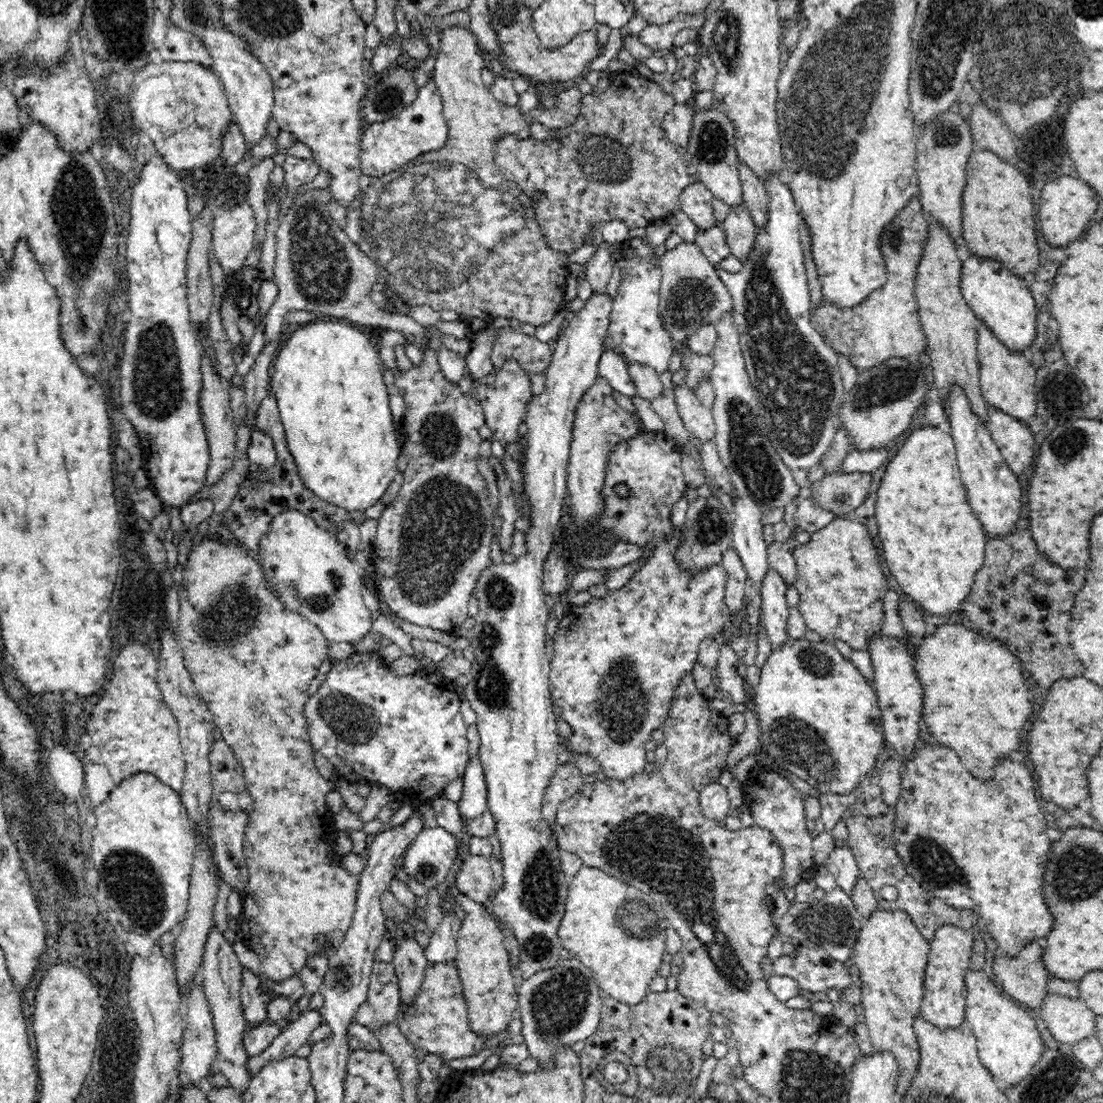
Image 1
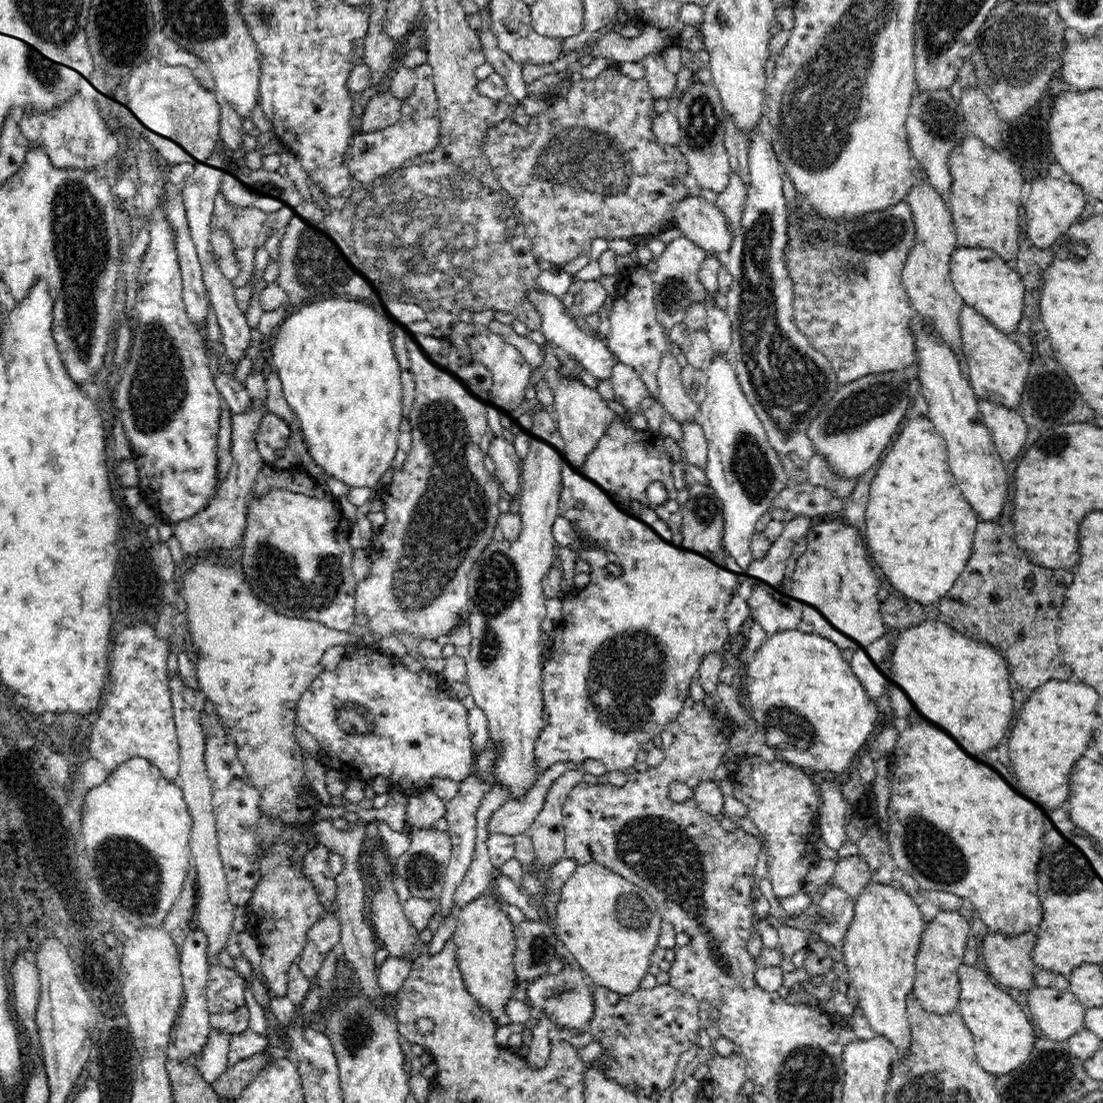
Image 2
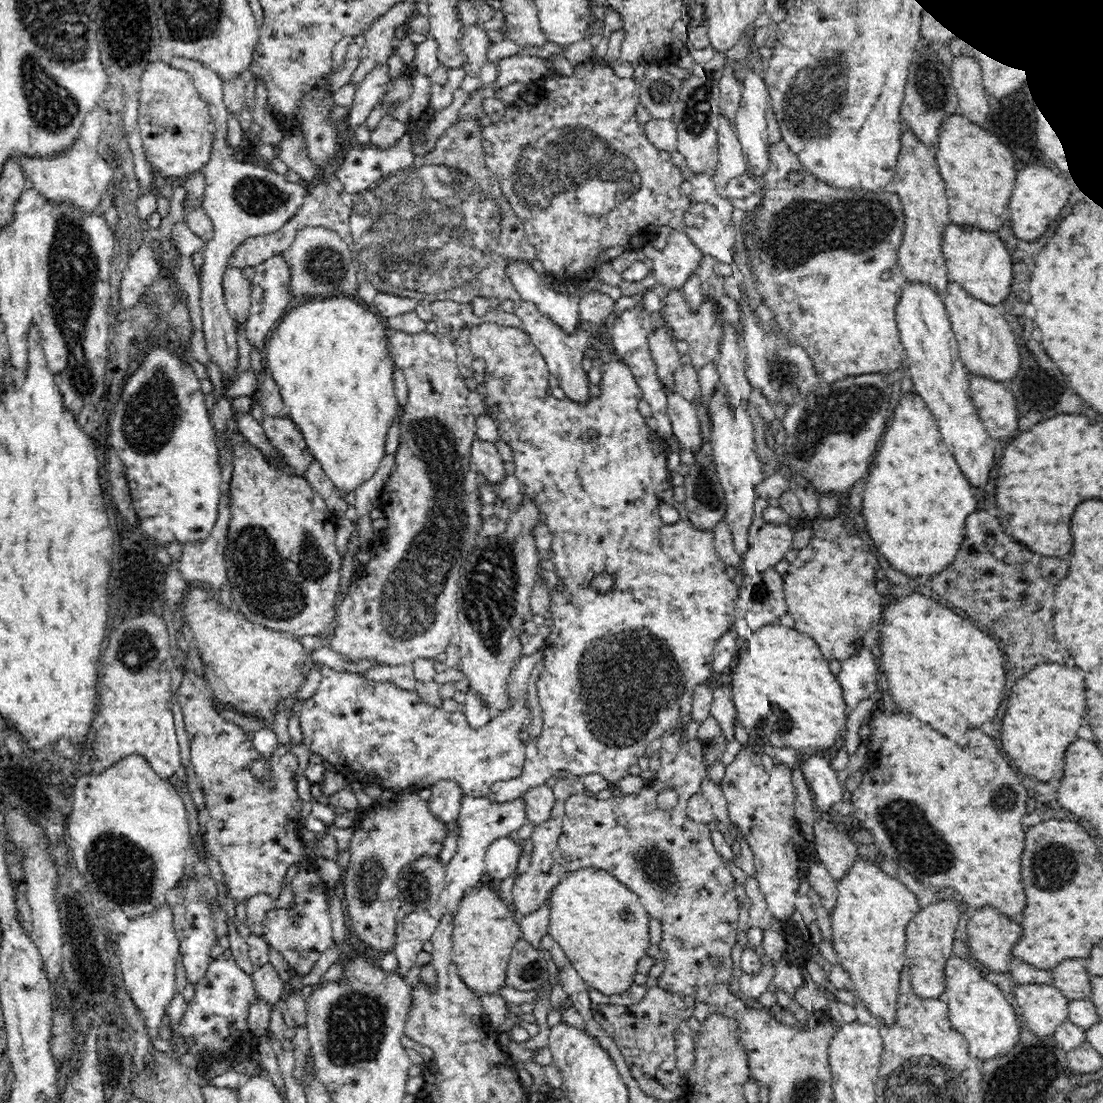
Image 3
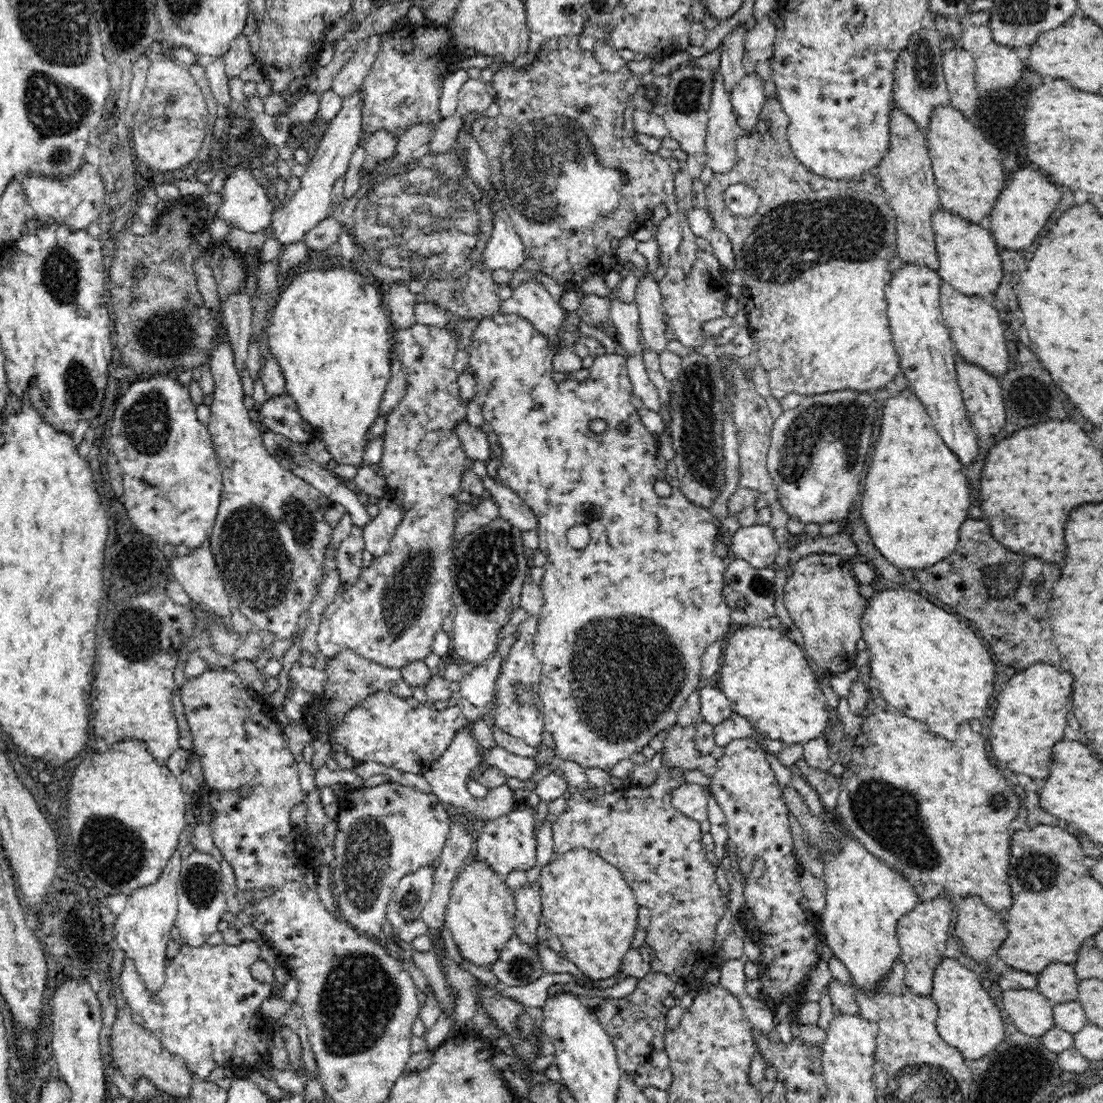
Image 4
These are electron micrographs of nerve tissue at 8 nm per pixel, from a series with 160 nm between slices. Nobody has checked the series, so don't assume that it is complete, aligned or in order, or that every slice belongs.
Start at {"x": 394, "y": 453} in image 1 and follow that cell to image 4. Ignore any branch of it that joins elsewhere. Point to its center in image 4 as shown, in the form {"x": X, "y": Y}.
{"x": 330, "y": 334}

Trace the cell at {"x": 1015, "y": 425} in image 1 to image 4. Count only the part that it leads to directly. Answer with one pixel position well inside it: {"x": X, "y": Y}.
{"x": 983, "y": 401}

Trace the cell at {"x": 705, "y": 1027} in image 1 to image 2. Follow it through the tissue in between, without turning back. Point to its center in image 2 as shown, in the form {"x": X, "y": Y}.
{"x": 644, "y": 1033}

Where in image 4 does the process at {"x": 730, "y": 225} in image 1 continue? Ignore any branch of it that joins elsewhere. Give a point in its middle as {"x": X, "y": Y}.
{"x": 723, "y": 129}

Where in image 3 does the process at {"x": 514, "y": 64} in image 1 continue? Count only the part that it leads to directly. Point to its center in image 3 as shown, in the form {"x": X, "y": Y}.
{"x": 522, "y": 26}

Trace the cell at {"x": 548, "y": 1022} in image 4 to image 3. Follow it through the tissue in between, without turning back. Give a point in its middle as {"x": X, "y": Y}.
{"x": 596, "y": 1088}

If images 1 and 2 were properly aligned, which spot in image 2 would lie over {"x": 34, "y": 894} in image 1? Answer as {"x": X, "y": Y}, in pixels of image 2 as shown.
{"x": 35, "y": 893}

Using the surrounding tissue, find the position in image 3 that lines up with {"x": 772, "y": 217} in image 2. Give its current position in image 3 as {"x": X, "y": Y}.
{"x": 773, "y": 207}

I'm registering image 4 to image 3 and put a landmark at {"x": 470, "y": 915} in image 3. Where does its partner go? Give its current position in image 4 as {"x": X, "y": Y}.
{"x": 469, "y": 908}

